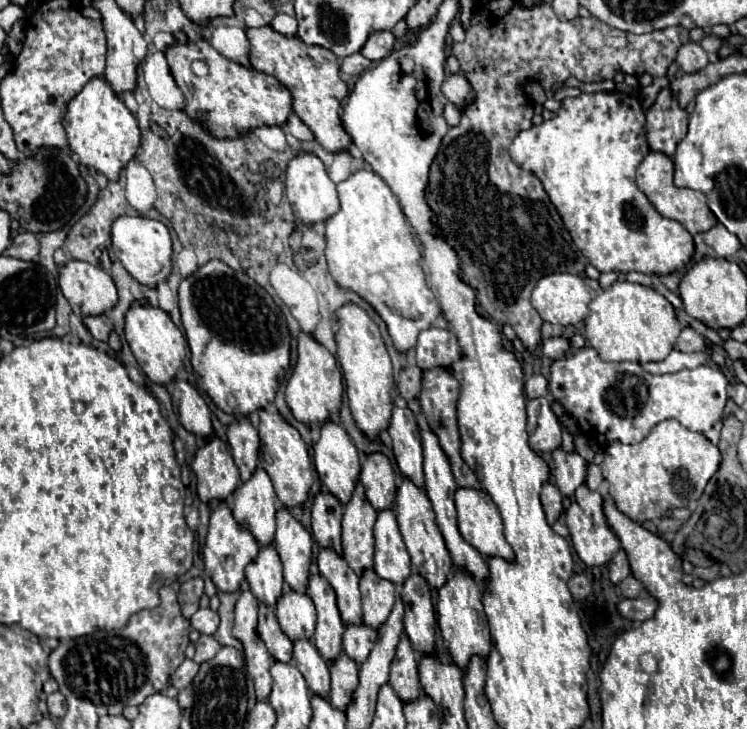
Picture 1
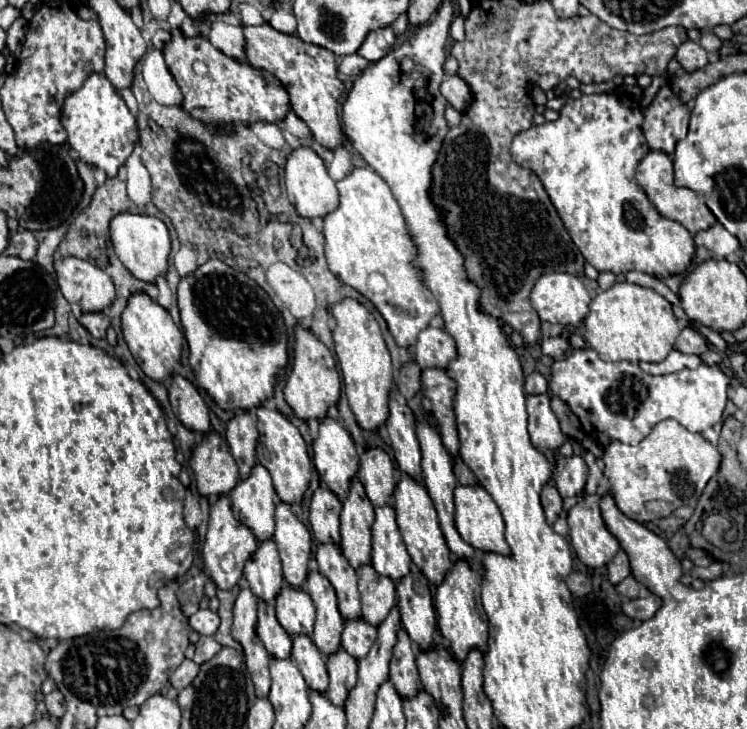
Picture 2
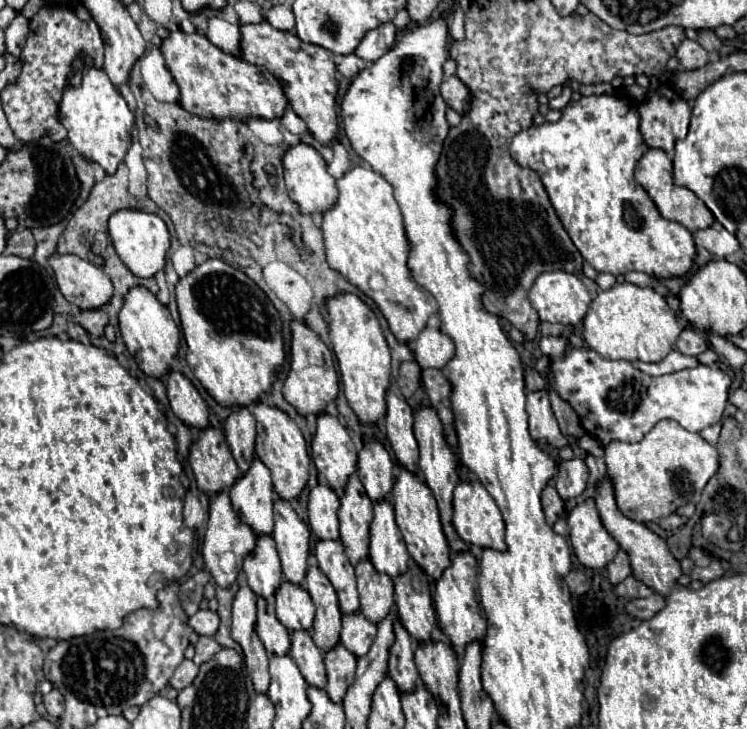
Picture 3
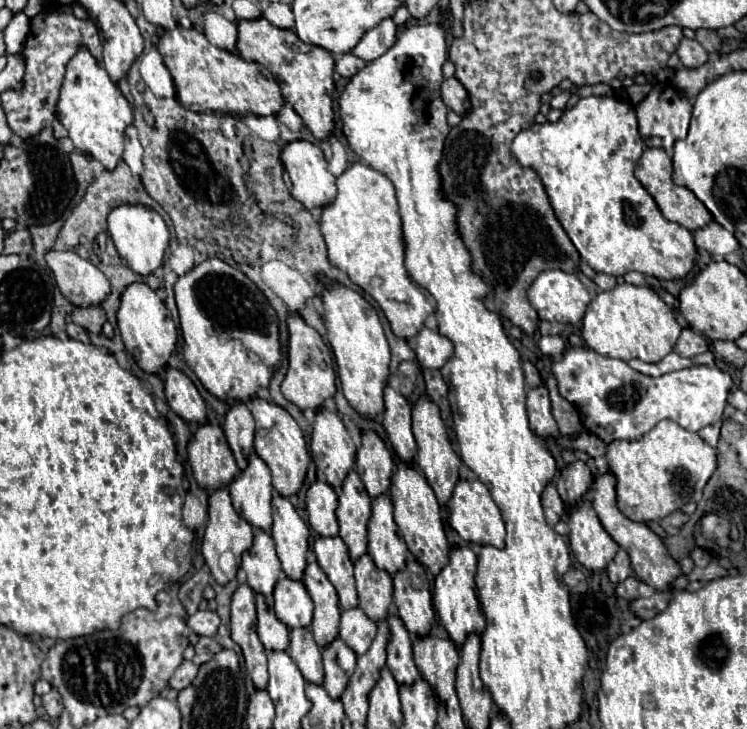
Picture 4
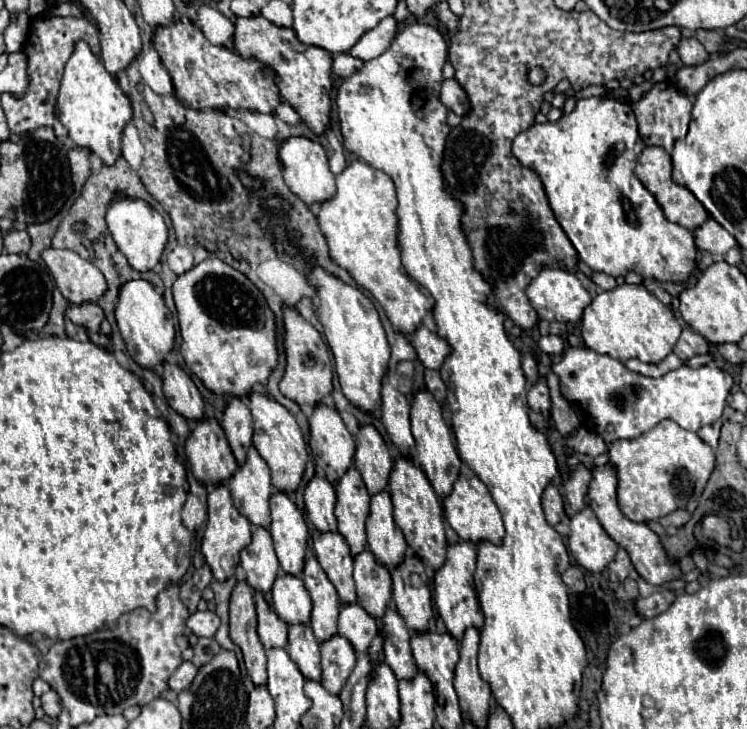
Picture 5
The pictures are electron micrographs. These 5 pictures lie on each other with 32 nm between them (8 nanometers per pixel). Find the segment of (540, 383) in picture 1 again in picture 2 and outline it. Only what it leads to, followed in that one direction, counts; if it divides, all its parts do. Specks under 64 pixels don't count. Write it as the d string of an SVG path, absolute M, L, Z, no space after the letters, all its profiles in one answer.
M532 372L526 376L526 392L528 394L544 394L544 392L548 392L548 382L542 378L542 374Z

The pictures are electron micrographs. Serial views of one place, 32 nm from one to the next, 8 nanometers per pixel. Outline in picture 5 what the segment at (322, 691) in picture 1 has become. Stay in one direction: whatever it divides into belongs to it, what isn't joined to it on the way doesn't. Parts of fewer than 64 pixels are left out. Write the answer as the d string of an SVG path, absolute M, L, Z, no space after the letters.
M290 624L286 652L308 680L320 680L320 650L310 624Z

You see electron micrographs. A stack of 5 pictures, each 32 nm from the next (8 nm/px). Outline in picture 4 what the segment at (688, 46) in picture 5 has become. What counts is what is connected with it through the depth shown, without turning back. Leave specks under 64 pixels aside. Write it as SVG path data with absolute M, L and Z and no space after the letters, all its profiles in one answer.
M684 38L678 46L678 56L682 60L682 64L686 68L696 68L696 66L702 66L706 60L708 60L708 52L700 46L698 40L688 40Z

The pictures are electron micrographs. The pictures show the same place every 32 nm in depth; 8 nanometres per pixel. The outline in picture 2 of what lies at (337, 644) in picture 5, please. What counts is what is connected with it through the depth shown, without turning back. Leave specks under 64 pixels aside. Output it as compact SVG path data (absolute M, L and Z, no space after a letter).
M338 648L334 654L326 656L326 668L330 676L326 696L332 704L344 706L348 690L356 684L356 658L348 656L344 648Z

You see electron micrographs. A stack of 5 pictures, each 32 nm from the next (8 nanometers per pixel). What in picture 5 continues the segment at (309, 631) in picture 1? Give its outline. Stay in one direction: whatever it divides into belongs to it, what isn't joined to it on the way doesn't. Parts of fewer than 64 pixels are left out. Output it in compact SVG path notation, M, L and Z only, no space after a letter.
M282 572L272 586L274 610L286 624L310 622L312 600L308 590L304 588L304 580L300 576L292 576Z

